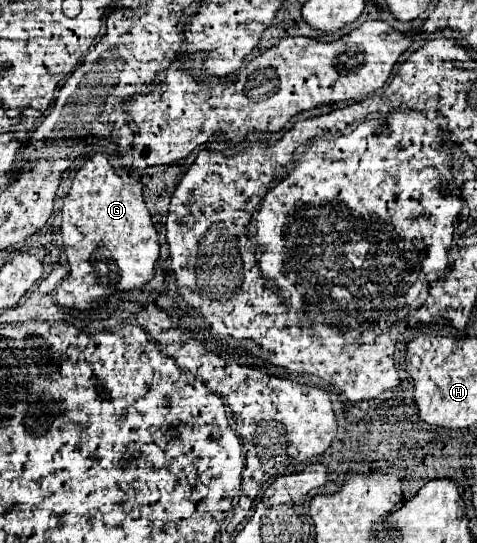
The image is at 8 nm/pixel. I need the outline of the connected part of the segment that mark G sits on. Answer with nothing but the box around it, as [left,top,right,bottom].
[57,153,159,309]

